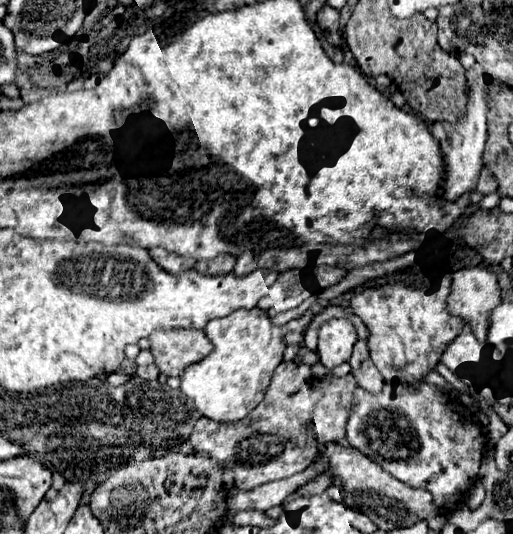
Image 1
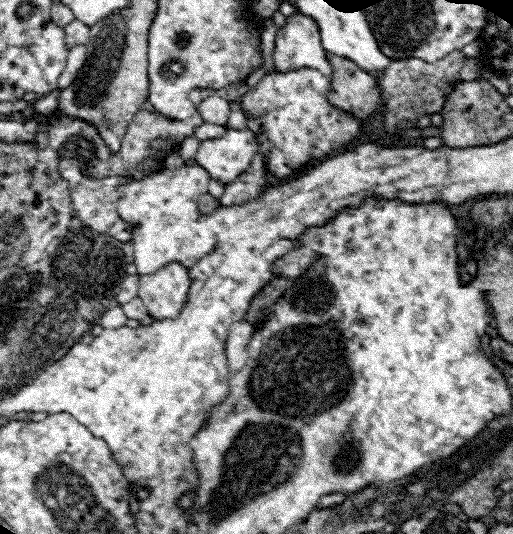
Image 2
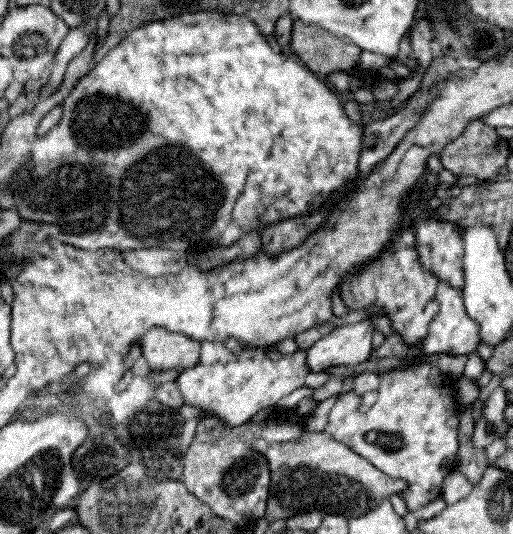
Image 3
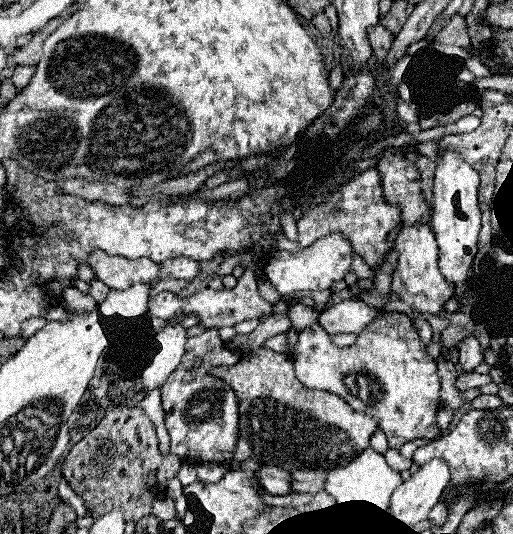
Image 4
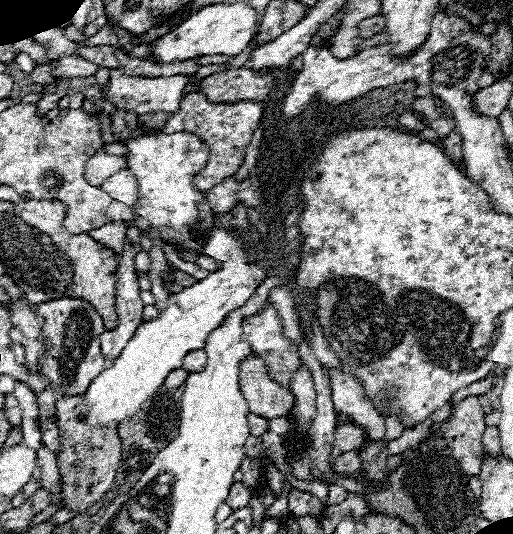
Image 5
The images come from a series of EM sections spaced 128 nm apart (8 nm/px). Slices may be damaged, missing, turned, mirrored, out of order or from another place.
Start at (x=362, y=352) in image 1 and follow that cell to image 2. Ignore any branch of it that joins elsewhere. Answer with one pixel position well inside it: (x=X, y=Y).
(x=204, y=132)

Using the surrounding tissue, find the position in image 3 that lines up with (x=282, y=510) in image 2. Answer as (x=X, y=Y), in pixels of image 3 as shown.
(x=19, y=130)

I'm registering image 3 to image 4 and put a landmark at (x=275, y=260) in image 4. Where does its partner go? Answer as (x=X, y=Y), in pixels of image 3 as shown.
(x=319, y=332)

